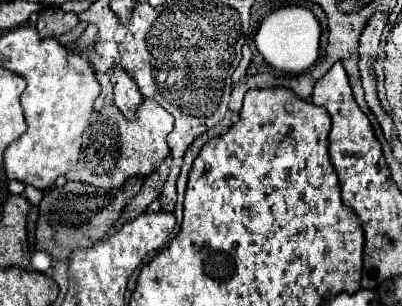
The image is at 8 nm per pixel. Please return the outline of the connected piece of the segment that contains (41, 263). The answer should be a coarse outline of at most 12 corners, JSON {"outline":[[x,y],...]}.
{"outline":[[31,254],[33,270],[45,274],[51,266],[49,254]]}

